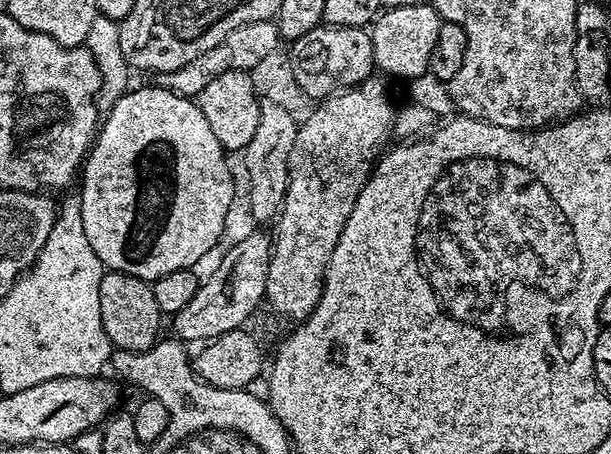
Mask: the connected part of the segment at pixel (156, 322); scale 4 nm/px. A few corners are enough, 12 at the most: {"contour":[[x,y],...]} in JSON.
{"contour":[[107,271],[103,331],[114,350],[142,353],[162,336],[153,286]]}

